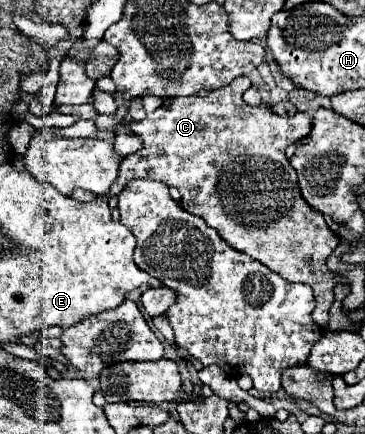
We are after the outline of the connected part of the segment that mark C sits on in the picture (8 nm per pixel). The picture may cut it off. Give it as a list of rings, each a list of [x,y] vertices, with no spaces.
[[[240,76],[240,78],[236,78],[234,82],[230,82],[228,86],[220,88],[220,90],[212,90],[212,92],[208,92],[206,96],[198,96],[198,98],[166,98],[164,104],[162,104],[158,110],[154,110],[152,114],[148,114],[144,120],[134,122],[134,134],[142,140],[142,148],[140,148],[138,152],[134,152],[134,154],[128,154],[128,156],[120,162],[120,172],[118,172],[118,178],[116,178],[114,186],[112,186],[112,194],[110,194],[110,196],[120,194],[122,188],[124,188],[130,180],[138,180],[138,178],[142,178],[142,180],[158,180],[158,182],[164,182],[166,186],[178,188],[180,194],[182,194],[182,208],[188,210],[190,214],[196,214],[196,216],[204,218],[204,220],[208,222],[208,226],[212,226],[232,248],[236,248],[236,250],[240,250],[240,252],[252,256],[254,260],[262,262],[264,266],[268,266],[272,272],[278,272],[278,274],[280,274],[284,280],[288,280],[288,282],[302,282],[302,284],[308,284],[308,286],[314,290],[314,298],[316,298],[316,308],[314,308],[314,312],[312,312],[312,318],[314,318],[314,322],[316,322],[318,326],[328,326],[328,310],[330,310],[330,304],[332,304],[332,300],[334,300],[332,288],[334,288],[338,282],[344,282],[344,278],[334,276],[334,274],[326,268],[326,258],[334,252],[334,248],[336,248],[336,244],[338,244],[338,236],[328,228],[324,216],[322,216],[318,210],[310,208],[310,206],[306,204],[306,200],[302,198],[300,186],[298,186],[296,170],[290,166],[290,162],[288,162],[288,158],[286,158],[286,154],[284,154],[284,150],[286,150],[290,144],[294,144],[294,142],[298,142],[300,138],[304,138],[304,136],[310,134],[310,126],[312,126],[312,124],[310,124],[310,116],[306,116],[306,114],[302,114],[302,112],[296,112],[294,116],[278,116],[278,114],[272,112],[272,108],[266,106],[266,104],[250,106],[250,104],[246,104],[246,102],[242,100],[242,94],[244,94],[248,88],[250,88],[250,80],[248,80],[246,76]]]

